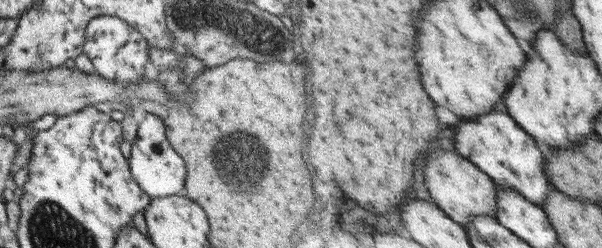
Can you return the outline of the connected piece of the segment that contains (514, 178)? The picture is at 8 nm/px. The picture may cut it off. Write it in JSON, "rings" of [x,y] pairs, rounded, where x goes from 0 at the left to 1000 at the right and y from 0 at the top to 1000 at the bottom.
{"rings":[[[817,448],[781,488],[761,484],[754,512],[761,512],[761,536],[754,536],[754,552],[761,544],[756,593],[764,621],[789,657],[804,698],[816,706],[824,742],[854,762],[884,819],[904,831],[914,770],[924,758],[904,694],[910,657],[905,597],[844,448]]]}

